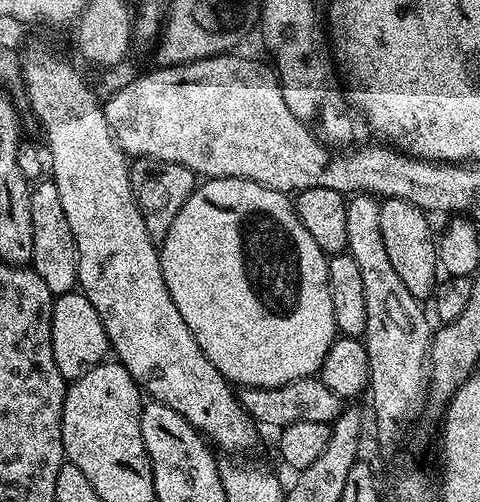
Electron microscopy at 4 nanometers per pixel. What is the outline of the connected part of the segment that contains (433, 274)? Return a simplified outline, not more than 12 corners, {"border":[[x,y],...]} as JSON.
{"border":[[406,200],[381,203],[392,268],[416,299],[439,283],[430,216]]}

